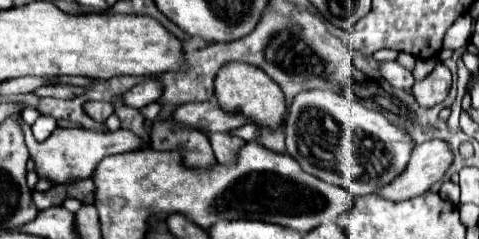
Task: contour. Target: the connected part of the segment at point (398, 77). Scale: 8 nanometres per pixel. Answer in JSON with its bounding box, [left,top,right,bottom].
[380,62,414,90]

